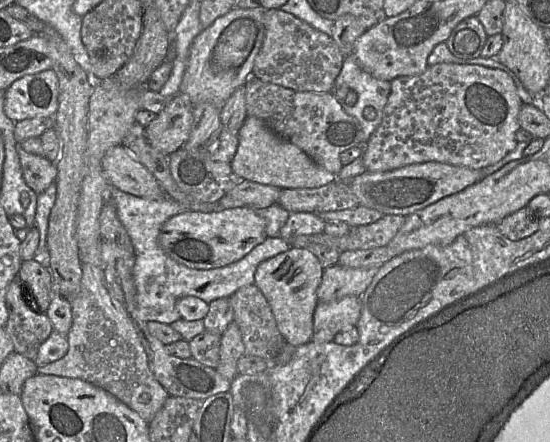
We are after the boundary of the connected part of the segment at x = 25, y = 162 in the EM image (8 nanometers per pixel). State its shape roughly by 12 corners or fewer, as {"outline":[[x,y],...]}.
{"outline":[[17,145],[26,184],[38,195],[55,183],[55,163]]}

